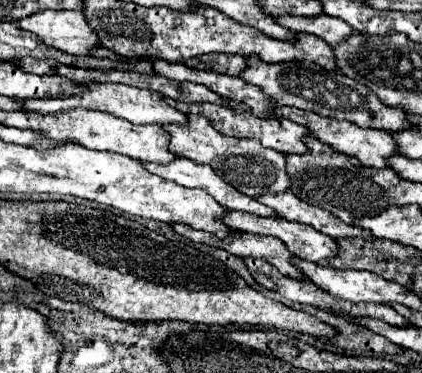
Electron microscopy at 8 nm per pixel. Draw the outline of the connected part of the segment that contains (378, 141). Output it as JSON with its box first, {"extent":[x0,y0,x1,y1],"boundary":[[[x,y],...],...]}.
{"extent":[271,107,397,169],"boundary":[[[275,107],[275,109],[271,109],[271,113],[275,117],[285,117],[289,121],[295,121],[295,123],[303,125],[309,131],[309,135],[313,135],[321,143],[329,145],[333,151],[357,157],[365,167],[379,167],[379,169],[383,169],[383,167],[387,167],[387,157],[391,157],[391,155],[397,153],[395,141],[393,141],[391,133],[387,133],[387,131],[361,129],[361,127],[355,127],[353,123],[335,121],[335,119],[323,119],[321,115],[315,115],[311,111],[299,111],[295,107]]]}

